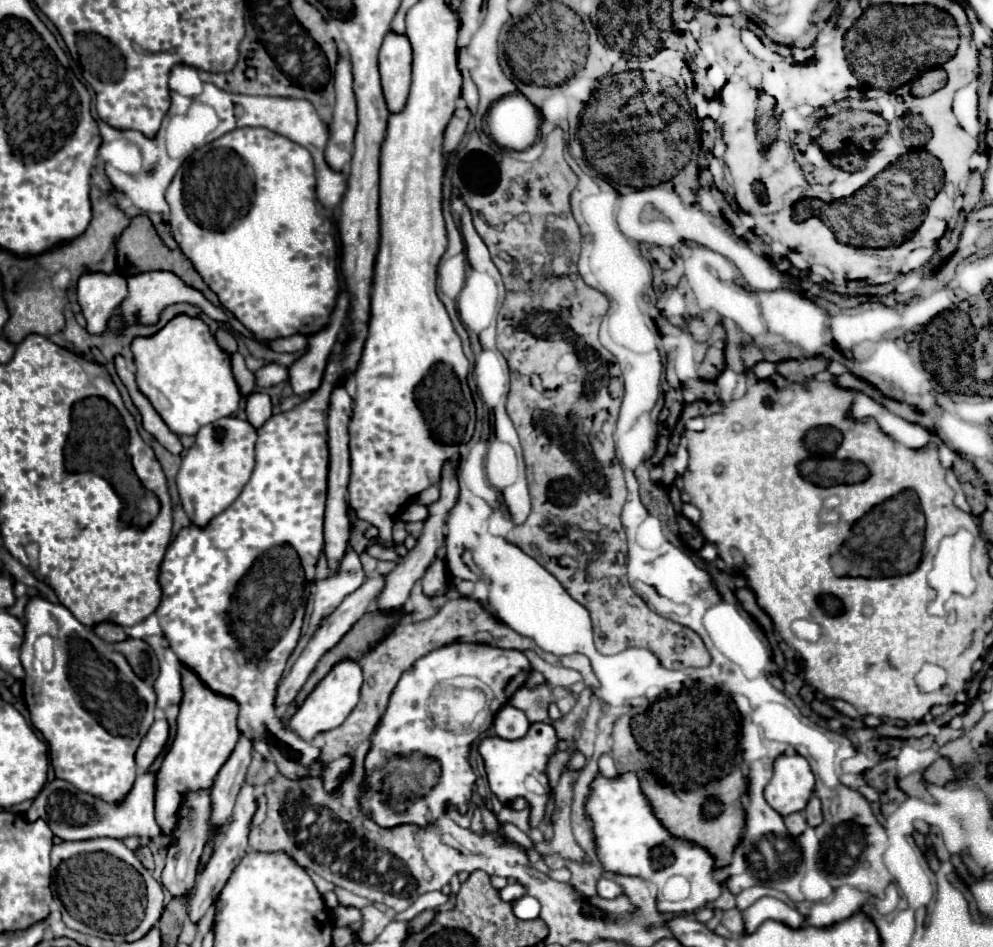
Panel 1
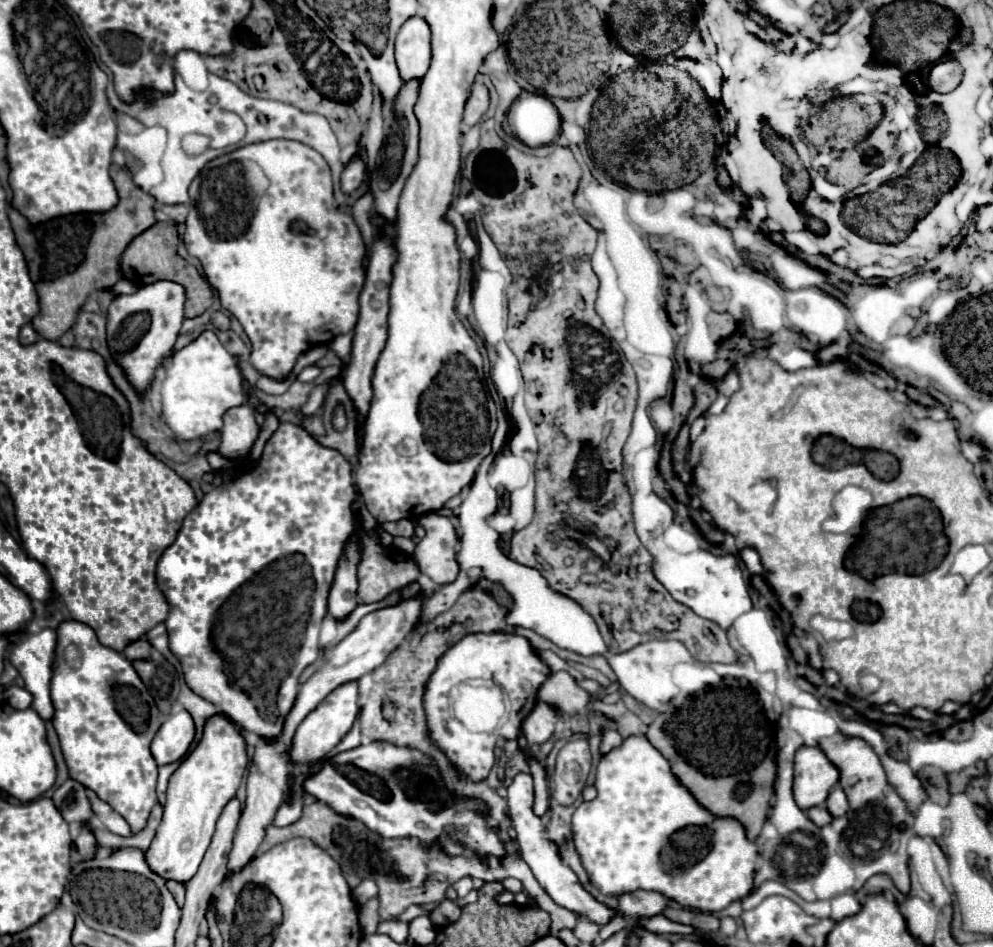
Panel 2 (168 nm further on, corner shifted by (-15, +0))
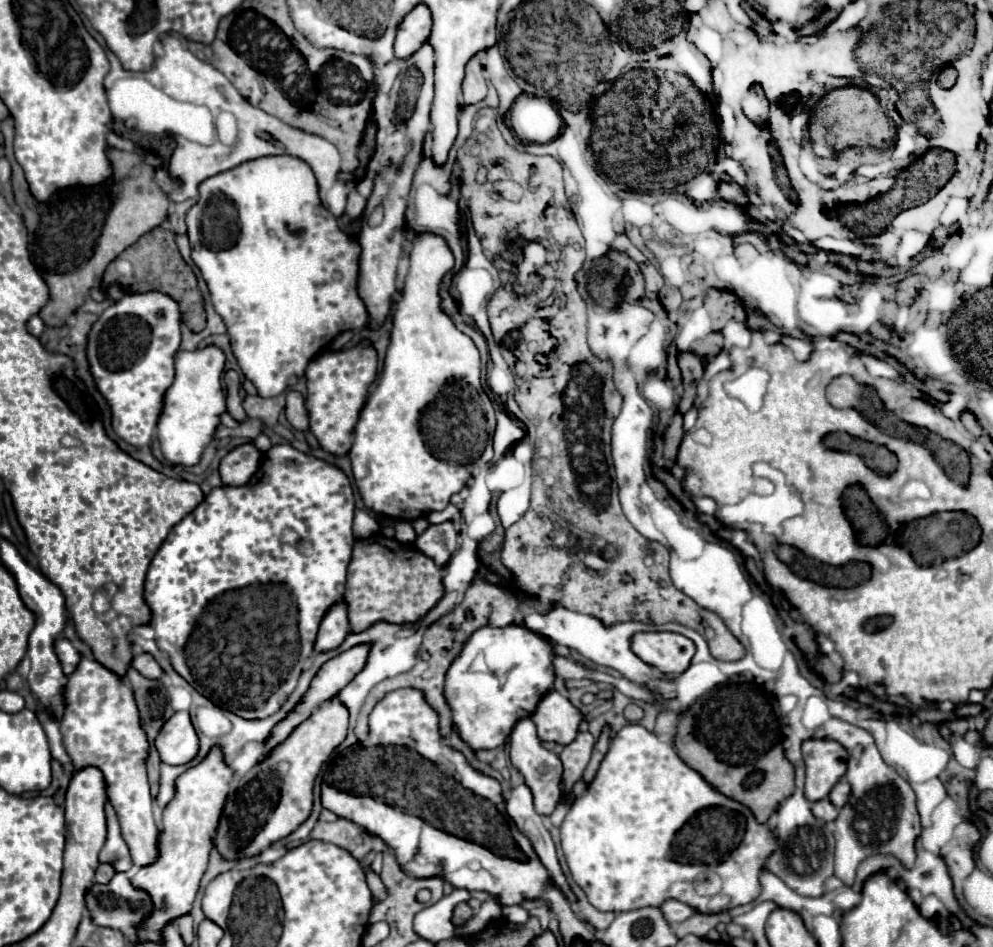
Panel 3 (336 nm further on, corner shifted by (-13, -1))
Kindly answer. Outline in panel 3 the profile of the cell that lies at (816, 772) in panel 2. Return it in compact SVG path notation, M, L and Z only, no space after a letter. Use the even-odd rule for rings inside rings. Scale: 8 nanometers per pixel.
M809 739L803 743L805 759L805 799L821 801L845 775L847 751L831 739Z

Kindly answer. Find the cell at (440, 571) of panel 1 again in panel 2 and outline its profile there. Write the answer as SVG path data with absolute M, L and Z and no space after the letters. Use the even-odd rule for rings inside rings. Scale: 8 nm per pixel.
M425 514L421 520L425 536L419 540L413 558L417 560L423 574L427 574L435 584L443 586L457 578L459 566L455 560L457 534L449 518L439 514Z

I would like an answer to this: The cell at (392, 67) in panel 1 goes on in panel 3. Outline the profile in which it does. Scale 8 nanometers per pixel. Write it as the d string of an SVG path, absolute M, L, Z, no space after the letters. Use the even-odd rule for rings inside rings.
M419 3L417 7L413 7L413 11L407 13L407 17L401 21L397 29L395 57L409 59L427 43L429 33L431 33L431 13L423 3Z

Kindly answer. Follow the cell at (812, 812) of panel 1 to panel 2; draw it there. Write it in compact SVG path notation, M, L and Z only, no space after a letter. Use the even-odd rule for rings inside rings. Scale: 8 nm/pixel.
M835 786L831 792L829 792L829 798L827 798L827 808L829 812L837 818L837 816L843 816L847 810L849 810L849 802L847 802L847 796L843 792L841 786Z

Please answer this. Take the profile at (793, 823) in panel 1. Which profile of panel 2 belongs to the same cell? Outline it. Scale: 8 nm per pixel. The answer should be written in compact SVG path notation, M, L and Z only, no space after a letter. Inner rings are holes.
M819 804L819 806L813 806L813 808L809 808L809 818L821 828L821 826L825 826L825 824L829 824L831 820L833 820L833 816L829 814L829 810L827 810L827 806L825 804Z

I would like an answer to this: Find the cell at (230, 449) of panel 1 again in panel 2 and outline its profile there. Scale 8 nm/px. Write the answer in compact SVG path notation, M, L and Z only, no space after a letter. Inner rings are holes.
M235 406L227 410L223 416L223 436L221 436L221 454L227 458L241 458L249 454L257 434L259 426L255 422L255 412L251 406Z

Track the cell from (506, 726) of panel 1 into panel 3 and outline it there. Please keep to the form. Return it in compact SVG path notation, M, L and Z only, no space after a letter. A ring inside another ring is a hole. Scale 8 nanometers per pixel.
M549 691L547 695L543 695L531 719L537 727L537 735L541 741L567 745L575 739L577 727L585 719L585 715L577 707L573 707L571 701L559 691Z

